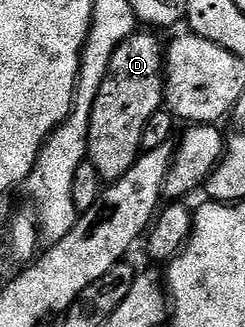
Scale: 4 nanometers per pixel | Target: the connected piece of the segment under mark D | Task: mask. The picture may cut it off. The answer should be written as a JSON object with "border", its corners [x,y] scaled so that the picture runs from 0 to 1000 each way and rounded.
{"border":[[[559,95],[535,101],[465,156],[433,242],[400,266],[400,303],[384,303],[384,339],[367,339],[367,413],[359,477],[384,511],[400,511],[412,557],[453,560],[498,547],[531,511],[571,483],[580,401],[612,376],[612,352],[657,343],[669,306],[669,242],[678,232],[678,150],[633,113],[633,98]]]}

